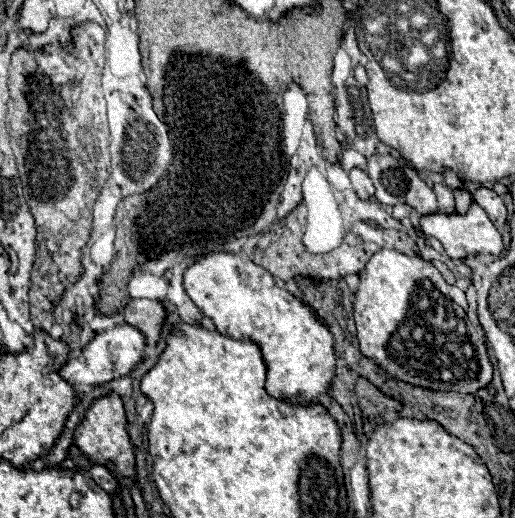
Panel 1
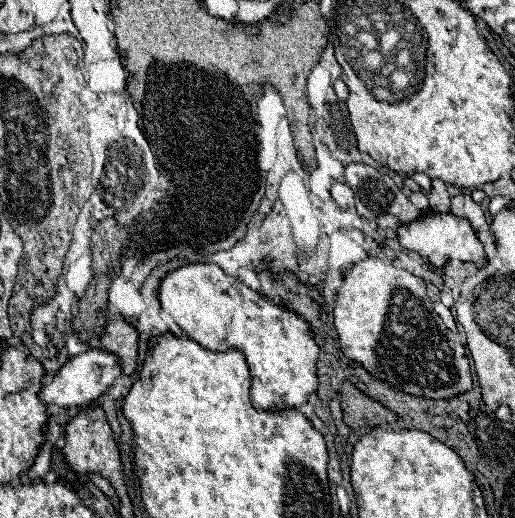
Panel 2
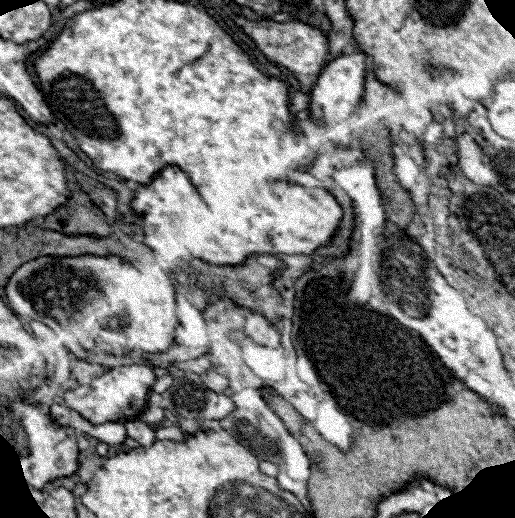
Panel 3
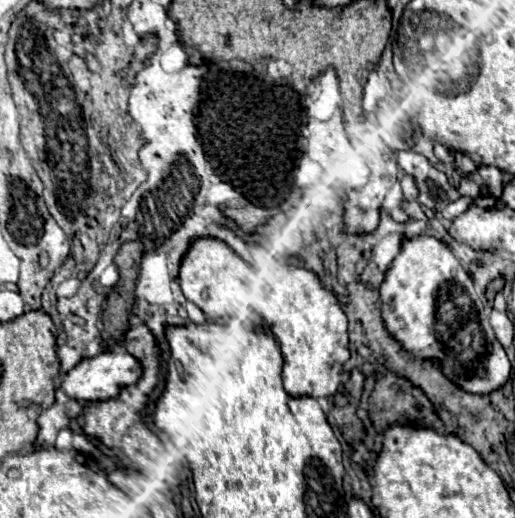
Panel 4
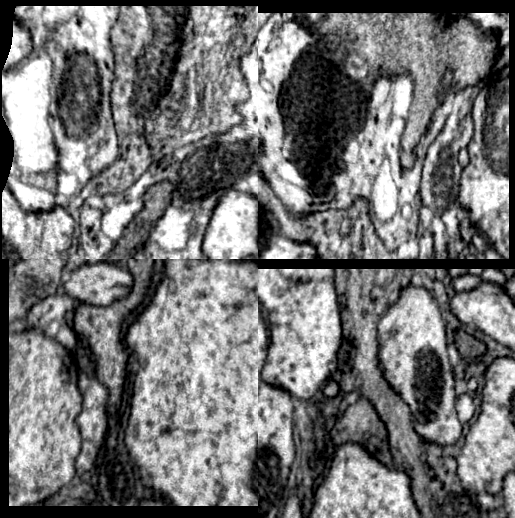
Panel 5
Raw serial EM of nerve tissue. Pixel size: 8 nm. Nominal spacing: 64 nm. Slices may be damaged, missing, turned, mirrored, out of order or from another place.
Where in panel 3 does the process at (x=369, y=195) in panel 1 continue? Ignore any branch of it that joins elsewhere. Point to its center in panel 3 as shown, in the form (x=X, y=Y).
(x=215, y=381)

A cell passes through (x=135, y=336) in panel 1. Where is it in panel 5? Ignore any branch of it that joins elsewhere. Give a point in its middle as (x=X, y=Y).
(x=99, y=285)

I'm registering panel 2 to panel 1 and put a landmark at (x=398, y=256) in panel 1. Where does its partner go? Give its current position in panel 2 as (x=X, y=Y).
(x=379, y=270)

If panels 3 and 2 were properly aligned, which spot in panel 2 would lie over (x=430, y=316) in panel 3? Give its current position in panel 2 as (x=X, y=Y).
(x=128, y=139)

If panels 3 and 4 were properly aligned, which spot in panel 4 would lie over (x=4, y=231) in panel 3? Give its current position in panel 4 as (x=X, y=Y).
(x=472, y=443)

